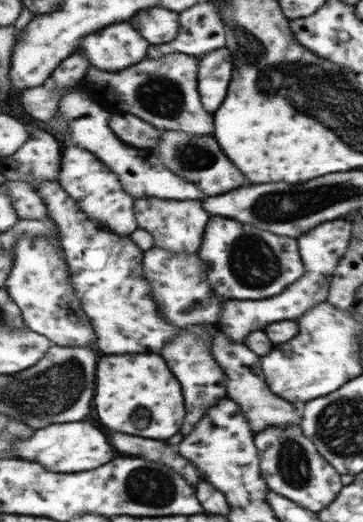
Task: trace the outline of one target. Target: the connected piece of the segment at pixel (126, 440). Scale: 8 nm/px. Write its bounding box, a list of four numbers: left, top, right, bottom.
[108,431,200,485]

